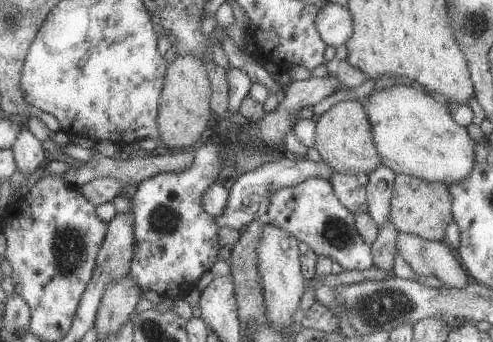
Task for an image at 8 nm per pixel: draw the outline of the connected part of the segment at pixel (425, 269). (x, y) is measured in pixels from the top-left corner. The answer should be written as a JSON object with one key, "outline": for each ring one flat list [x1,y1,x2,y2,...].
{"outline":[[399,232,395,247,418,276,435,277,446,288,463,289,469,283,459,259,447,243]]}

